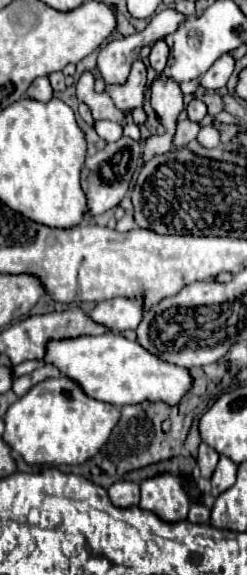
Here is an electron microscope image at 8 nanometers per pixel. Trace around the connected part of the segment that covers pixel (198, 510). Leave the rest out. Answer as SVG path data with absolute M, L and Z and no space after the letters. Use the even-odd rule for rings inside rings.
M194 504L194 506L190 508L188 520L190 520L190 522L194 522L194 524L208 524L208 522L210 522L210 510L208 510L206 506Z

